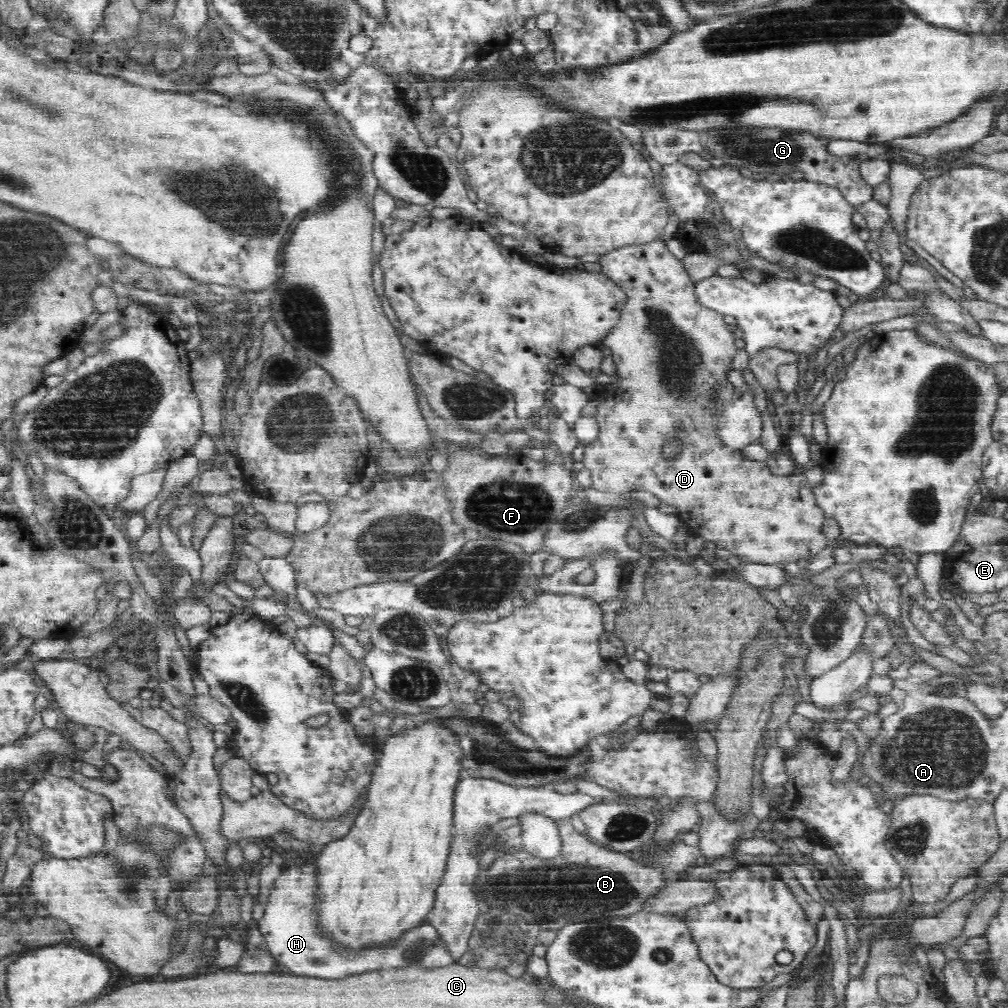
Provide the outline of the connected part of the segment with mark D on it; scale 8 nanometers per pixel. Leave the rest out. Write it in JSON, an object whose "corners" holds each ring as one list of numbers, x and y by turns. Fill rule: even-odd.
{"corners":[[655,241,646,245,626,246,622,249,604,254,598,260,600,264,601,274,614,280,622,290,626,293,626,308,623,310,617,325,595,346,608,348,612,352,614,364,616,364,616,373,613,378,607,380,609,383,602,390,606,396,606,402,597,406,595,411,595,419,600,427,598,440,592,444,586,444,584,457,581,459,585,468,591,472,593,487,602,492,615,492,616,494,625,494,630,492,651,492,659,498,664,504,676,506,679,510,678,518,686,525,691,534,698,534,705,540,713,542,718,548,726,548,731,551,732,560,739,557,748,563,764,563,780,565,795,562,800,567,804,567,809,558,816,553,824,550,829,545,826,535,821,531,826,520,824,511,817,505,815,496,813,495,813,487,806,480,803,470,799,470,794,475,776,477,774,484,774,476,770,472,766,461,762,461,762,466,766,468,742,468,742,462,761,462,750,460,742,455,742,449,748,444,752,444,759,440,762,434,762,420,760,413,756,410,754,398,750,392,742,392,740,388,732,388,729,384,727,374,732,368,734,356,736,356,736,345,734,345,734,333,728,331,724,316,711,309,706,309,698,303,695,293,695,283,689,278,687,271,680,261,677,260,668,250,664,242],[710,452,724,452,722,456,726,456,726,466,730,466,730,470,734,470,734,456,738,456,738,472,710,472]]}

